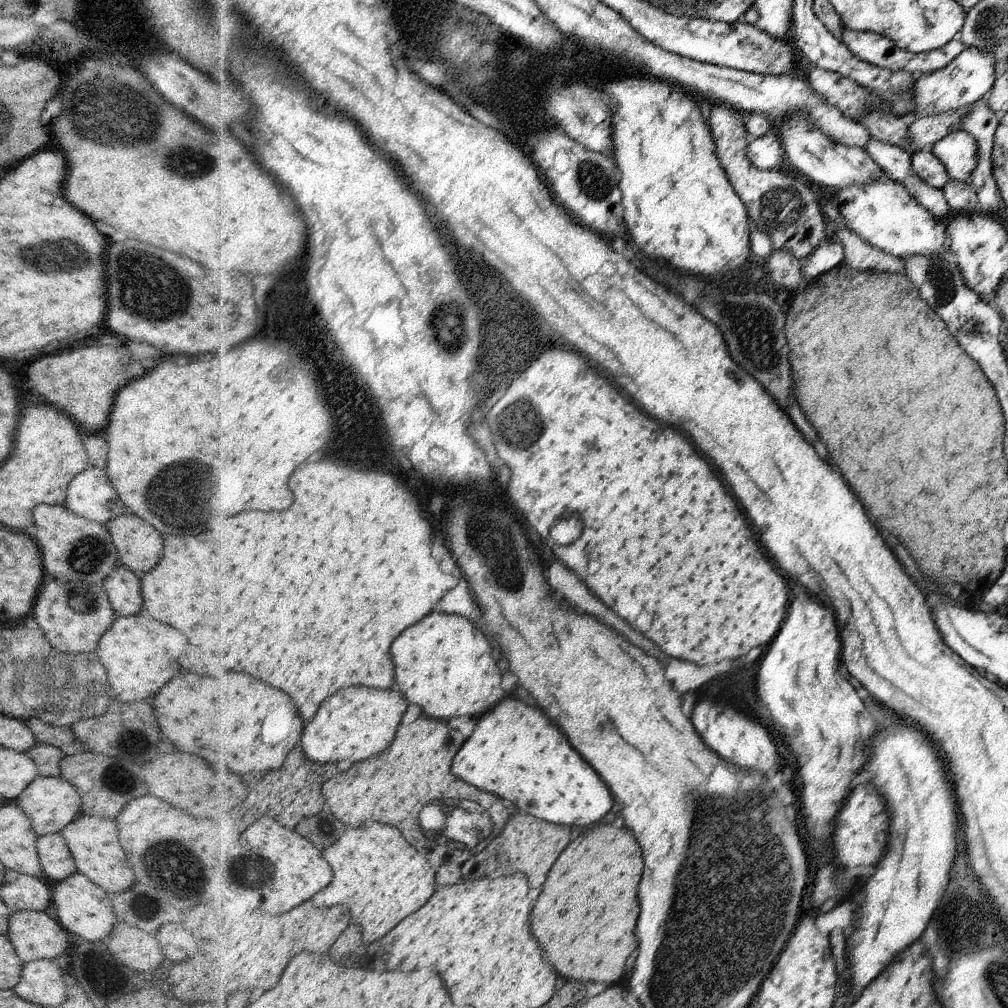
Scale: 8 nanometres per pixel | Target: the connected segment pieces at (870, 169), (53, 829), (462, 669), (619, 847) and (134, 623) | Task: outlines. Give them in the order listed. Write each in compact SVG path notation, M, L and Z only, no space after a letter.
M794 114L786 122L778 124L775 129L779 139L783 142L786 157L793 166L796 166L807 179L814 180L820 186L828 188L846 188L854 184L866 184L872 178L878 180L885 176L884 170L865 151L863 147L850 147L833 142L826 132L818 130L810 118L804 118L800 114Z
M38 775L16 800L26 813L38 837L59 833L81 813L81 796L78 789L62 777L43 777Z
M434 612L422 624L412 626L396 646L392 646L396 664L396 688L410 704L421 706L425 714L436 719L474 719L488 712L504 698L500 686L502 672L494 660L492 644L464 616Z
M596 824L587 827L575 840L568 843L568 846L560 853L556 862L547 874L544 881L540 898L536 901L536 906L532 910L532 934L545 953L546 960L555 968L556 972L565 980L574 978L575 980L584 980L587 982L614 982L622 976L624 970L624 960L638 948L638 940L636 940L636 920L638 920L638 882L640 882L640 874L642 874L642 850L638 846L638 842L634 840L634 836L630 834L630 830L624 828L616 828L612 824Z
M142 610L135 615L120 615L100 637L95 653L107 670L112 699L125 704L151 702L178 674L178 664L184 660L184 636L180 636L178 628L160 623Z

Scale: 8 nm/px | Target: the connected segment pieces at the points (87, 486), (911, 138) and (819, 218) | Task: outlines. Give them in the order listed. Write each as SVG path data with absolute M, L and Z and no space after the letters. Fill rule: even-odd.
M87 468L78 474L68 484L64 505L68 510L103 525L127 513L106 469L101 468Z
M972 106L962 107L956 111L943 112L938 116L930 116L930 118L918 118L908 124L908 142L910 142L910 150L914 148L922 148L930 150L936 142L942 140L947 134L962 131L960 128L960 120L968 114Z
M711 104L709 124L712 126L712 136L716 141L719 160L726 170L732 188L743 200L750 218L760 232L770 236L773 250L788 250L798 260L810 256L828 236L826 236L826 220L824 214L808 186L794 180L792 176L784 176L782 172L758 170L758 167L748 157L748 140L742 114L724 104Z

